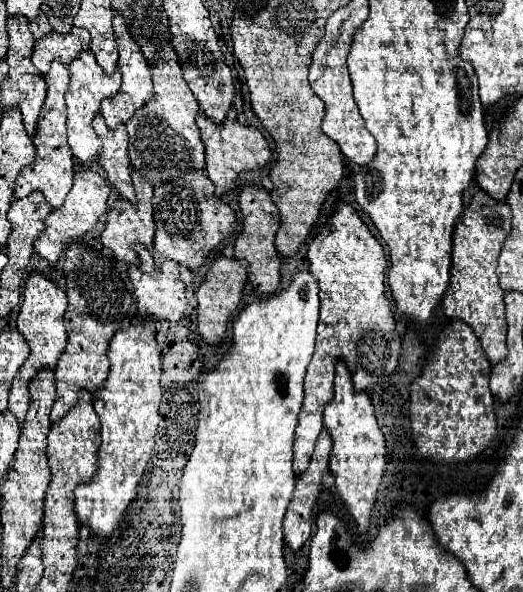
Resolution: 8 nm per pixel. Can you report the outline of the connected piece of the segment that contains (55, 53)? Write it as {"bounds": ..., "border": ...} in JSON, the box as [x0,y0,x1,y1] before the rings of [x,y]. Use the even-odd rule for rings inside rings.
{"bounds":[31,26,91,74],"border":[[[73,26],[69,34],[57,34],[53,30],[35,42],[31,62],[37,66],[41,74],[47,74],[53,60],[59,60],[67,66],[73,58],[77,58],[81,50],[89,48],[89,42],[91,42],[91,36],[85,28]]]}

